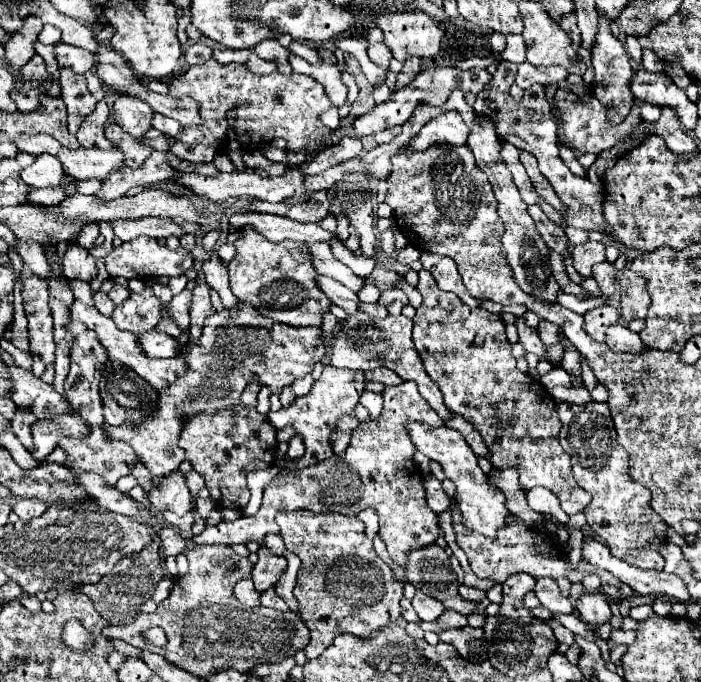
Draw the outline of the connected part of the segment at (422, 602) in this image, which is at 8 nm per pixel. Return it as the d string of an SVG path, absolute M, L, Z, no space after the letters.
M416 590L416 596L412 598L412 606L414 606L418 618L424 620L424 622L432 622L432 620L436 620L440 616L440 612L444 612L442 602L438 602L436 598L426 596L420 590Z

